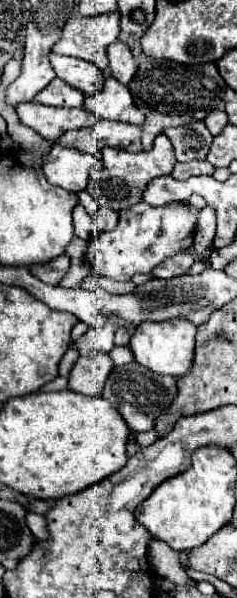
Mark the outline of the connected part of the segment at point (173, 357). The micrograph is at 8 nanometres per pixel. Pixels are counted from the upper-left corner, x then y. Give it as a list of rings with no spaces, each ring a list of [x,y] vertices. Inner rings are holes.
[[[181,317],[161,321],[161,323],[141,323],[135,335],[131,337],[131,351],[135,355],[135,361],[145,365],[147,369],[153,369],[155,373],[161,373],[161,375],[181,377],[193,365],[195,325]]]

